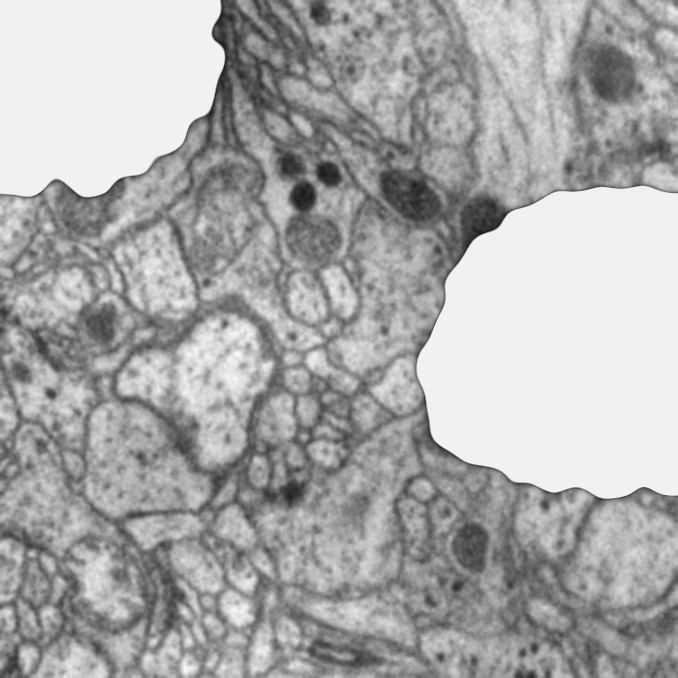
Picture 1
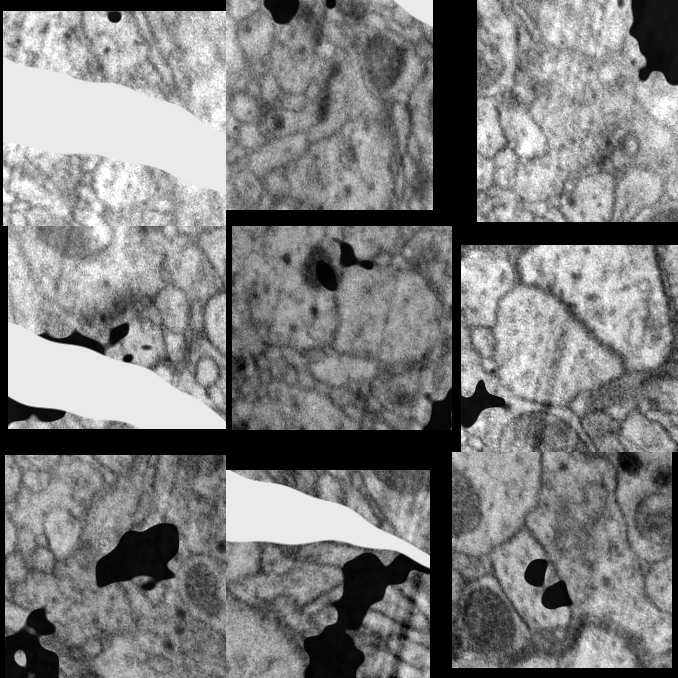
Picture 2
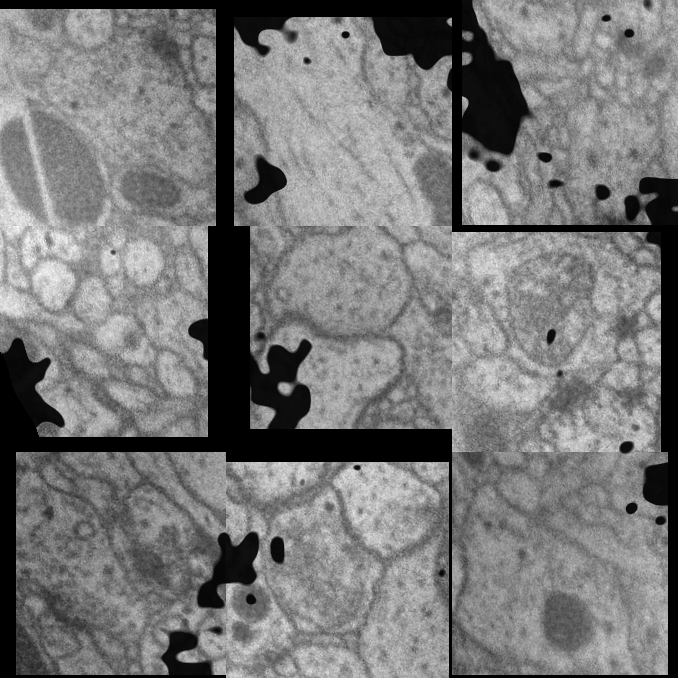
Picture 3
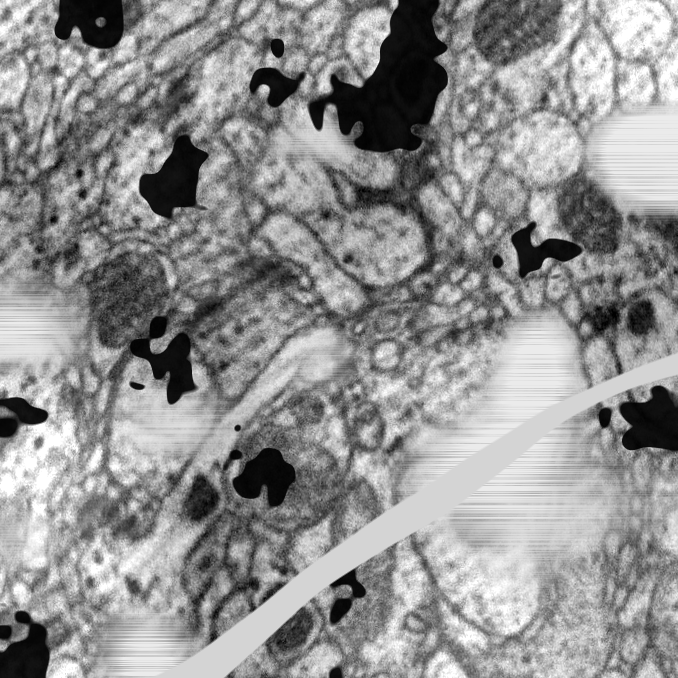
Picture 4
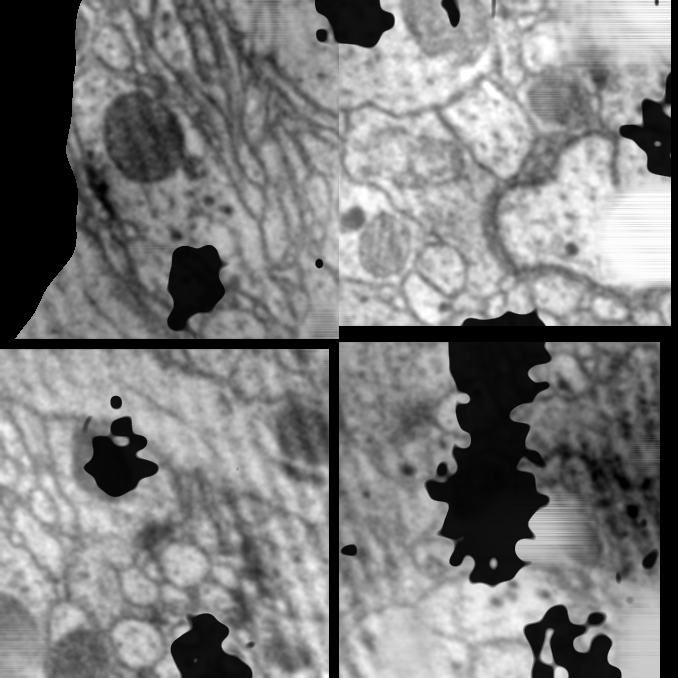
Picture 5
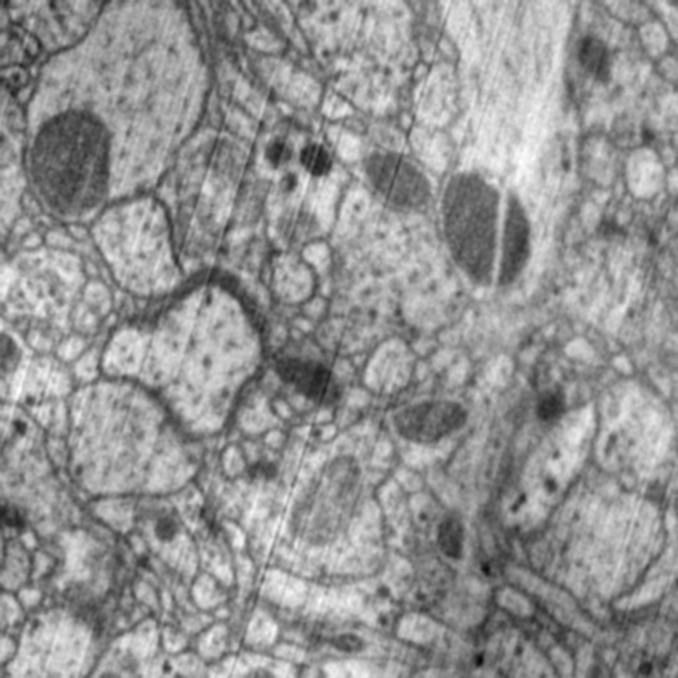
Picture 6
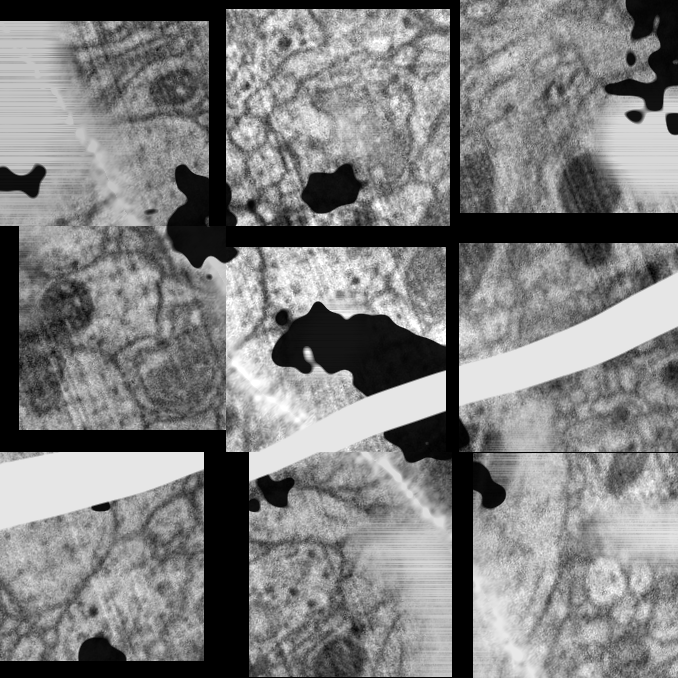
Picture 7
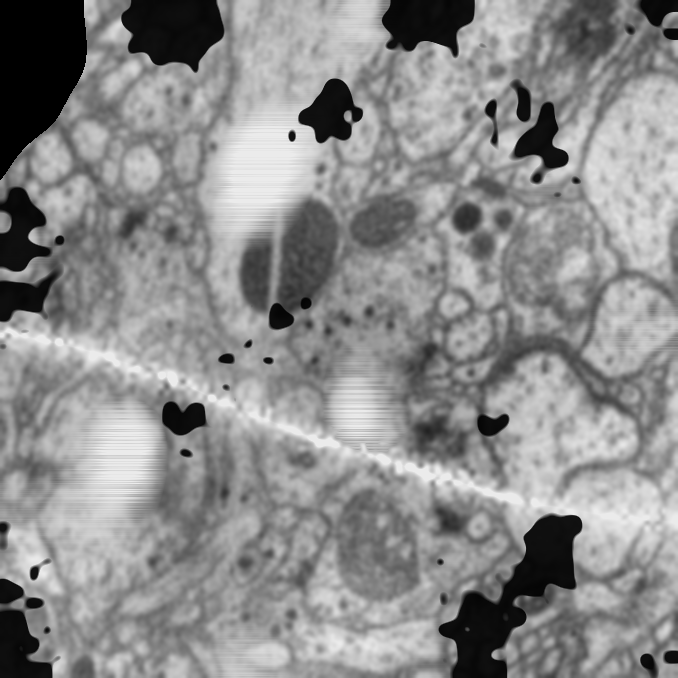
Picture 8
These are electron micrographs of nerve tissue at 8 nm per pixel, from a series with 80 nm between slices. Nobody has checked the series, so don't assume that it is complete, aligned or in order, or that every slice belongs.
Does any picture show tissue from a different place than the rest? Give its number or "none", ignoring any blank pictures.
4

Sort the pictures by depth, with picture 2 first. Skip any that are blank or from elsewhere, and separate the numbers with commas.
2, 5, 1, 6, 8, 3, 7

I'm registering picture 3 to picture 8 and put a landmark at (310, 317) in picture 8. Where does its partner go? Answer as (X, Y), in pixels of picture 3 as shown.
(64, 108)

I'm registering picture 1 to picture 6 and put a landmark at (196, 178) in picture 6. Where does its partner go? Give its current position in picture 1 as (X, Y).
(215, 196)

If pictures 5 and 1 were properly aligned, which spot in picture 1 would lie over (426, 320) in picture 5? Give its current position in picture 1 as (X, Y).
(354, 306)

